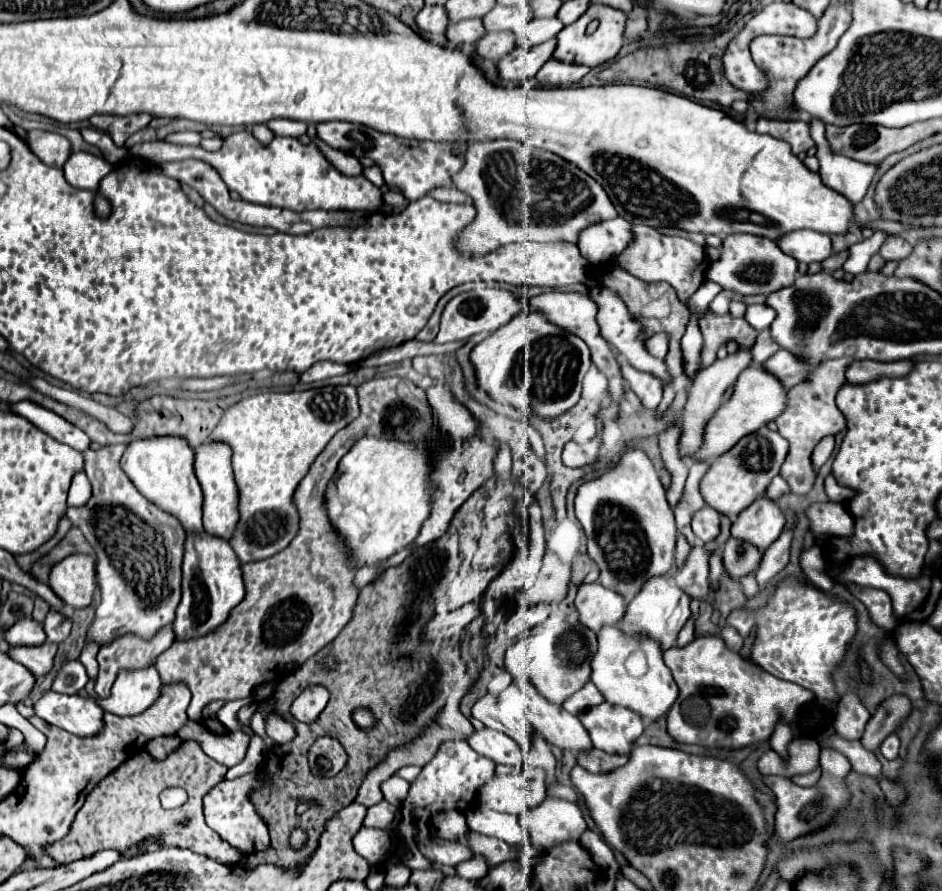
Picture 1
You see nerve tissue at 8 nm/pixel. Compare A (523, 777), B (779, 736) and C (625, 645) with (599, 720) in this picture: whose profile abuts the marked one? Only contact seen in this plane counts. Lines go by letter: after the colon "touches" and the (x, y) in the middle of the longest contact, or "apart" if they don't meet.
A: apart
B: apart
C: touches (627, 708)

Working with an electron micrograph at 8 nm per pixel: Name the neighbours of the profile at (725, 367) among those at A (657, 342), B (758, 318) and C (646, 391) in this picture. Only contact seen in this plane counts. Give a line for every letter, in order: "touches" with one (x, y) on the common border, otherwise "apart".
A: apart
B: apart
C: apart

